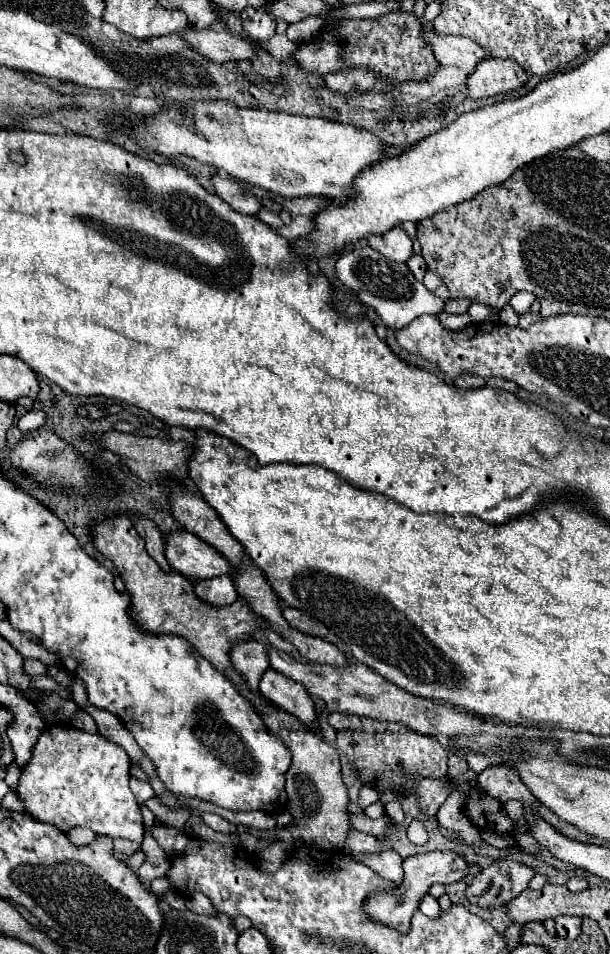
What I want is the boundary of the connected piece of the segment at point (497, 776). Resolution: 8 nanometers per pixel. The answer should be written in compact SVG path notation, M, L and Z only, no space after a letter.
M504 764L488 766L482 774L478 774L478 786L482 788L482 792L494 796L502 804L516 798L524 802L530 812L538 812L538 804L534 796L526 790L524 782L520 782L520 776L516 774L514 768L508 768Z

